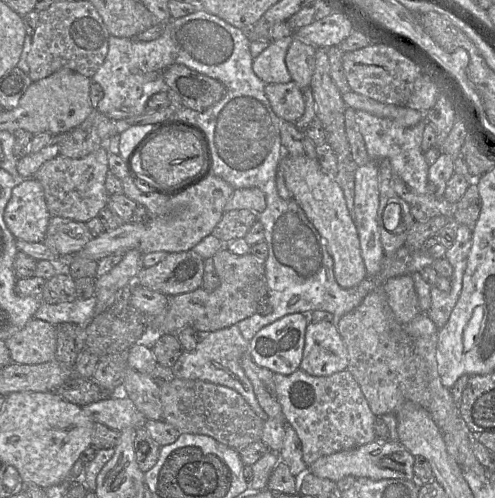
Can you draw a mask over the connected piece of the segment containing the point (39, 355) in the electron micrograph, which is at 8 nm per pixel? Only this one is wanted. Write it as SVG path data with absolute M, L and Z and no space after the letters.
M33 317L4 342L12 363L33 365L49 362L55 359L56 327Z

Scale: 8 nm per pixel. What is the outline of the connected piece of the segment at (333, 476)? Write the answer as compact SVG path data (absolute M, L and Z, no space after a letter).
M377 440L358 446L353 449L337 452L315 461L309 471L320 478L332 480L334 482L346 476L355 478L369 478L373 480L381 479L405 479L414 480L413 471L414 457L399 441L387 440L378 442Z

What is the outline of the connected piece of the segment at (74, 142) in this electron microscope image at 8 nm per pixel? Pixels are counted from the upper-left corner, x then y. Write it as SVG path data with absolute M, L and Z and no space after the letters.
M93 109L89 116L77 127L65 134L59 154L68 158L82 158L102 146L104 139L111 136L114 128L111 119Z

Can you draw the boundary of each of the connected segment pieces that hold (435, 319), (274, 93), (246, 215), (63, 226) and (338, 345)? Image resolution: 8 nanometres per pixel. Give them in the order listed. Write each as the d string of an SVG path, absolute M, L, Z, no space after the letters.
M462 260L453 266L454 271L450 278L451 289L449 292L443 292L437 289L434 285L431 285L431 302L426 314L439 330L446 325L451 312L457 303L462 289L466 266L466 260Z
M293 80L287 83L266 84L264 92L274 113L280 119L295 123L303 115L303 91Z
M230 210L224 212L211 234L227 243L233 239L244 238L256 221L257 215L251 210Z
M51 217L43 243L60 258L77 254L94 238L86 223L62 217Z
M309 321L300 368L312 376L330 376L348 366L348 351L336 323Z

